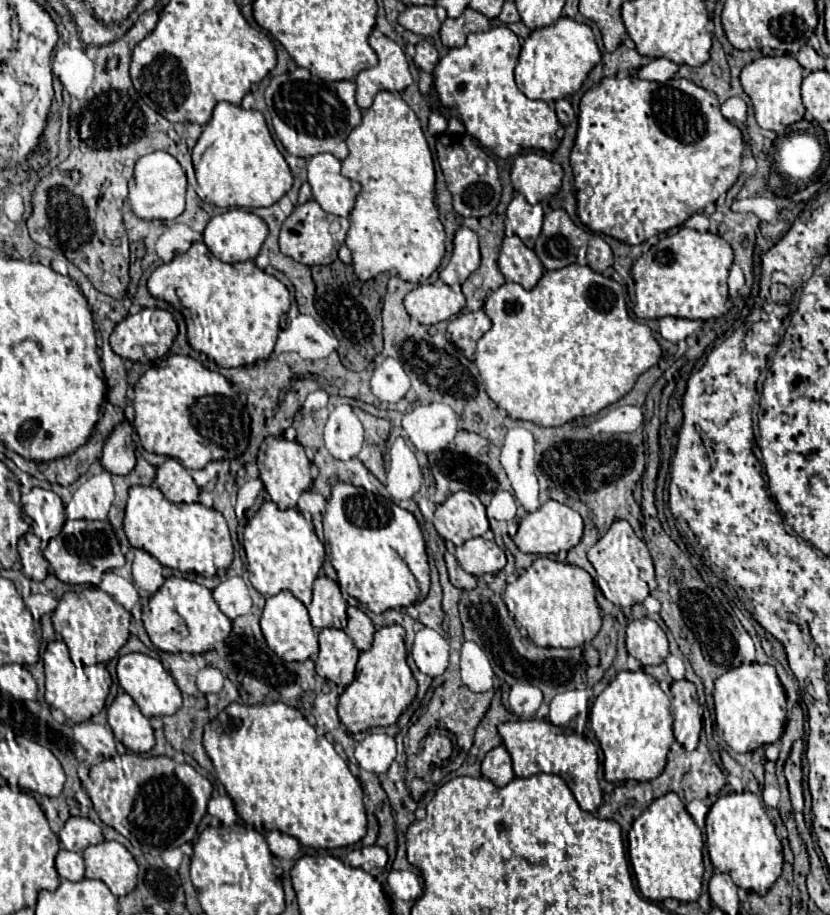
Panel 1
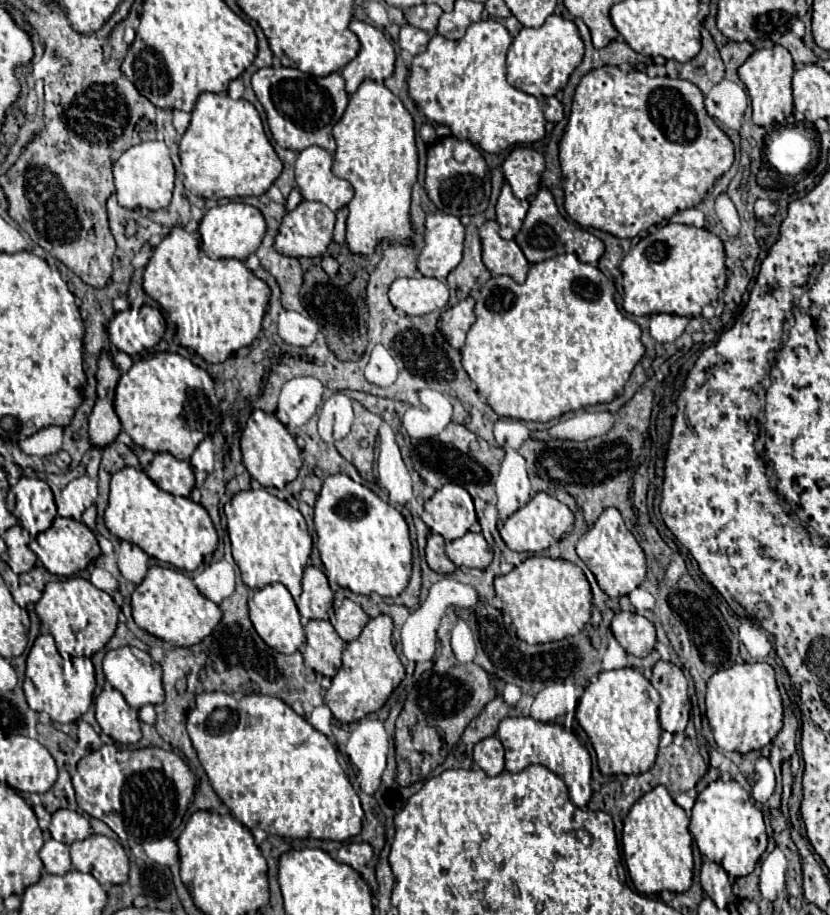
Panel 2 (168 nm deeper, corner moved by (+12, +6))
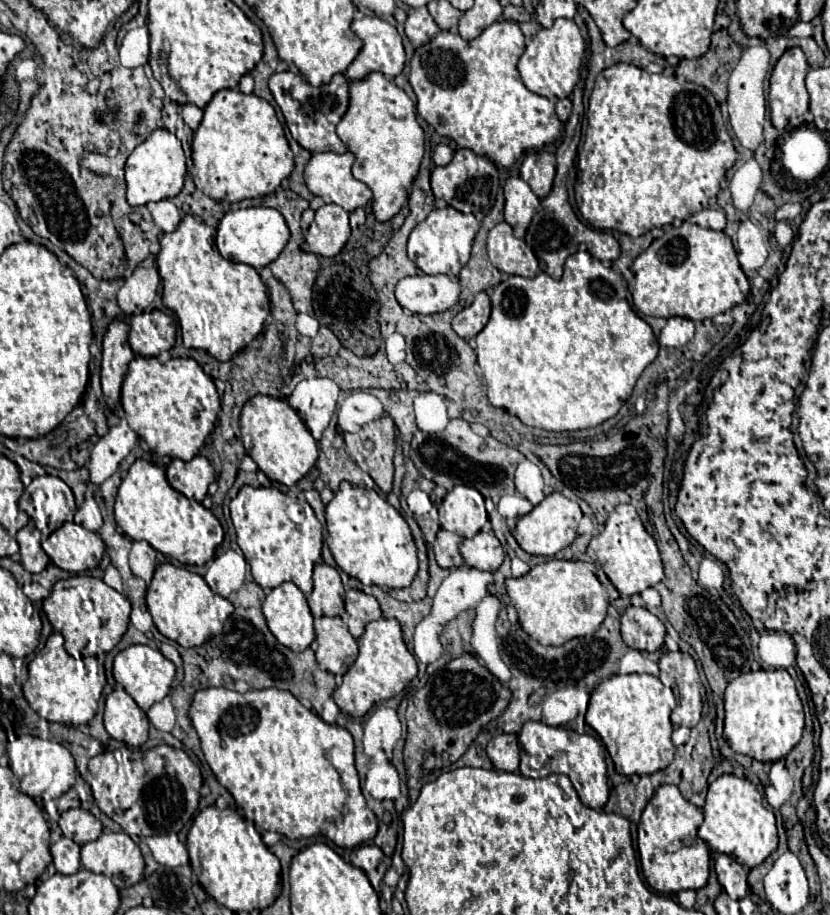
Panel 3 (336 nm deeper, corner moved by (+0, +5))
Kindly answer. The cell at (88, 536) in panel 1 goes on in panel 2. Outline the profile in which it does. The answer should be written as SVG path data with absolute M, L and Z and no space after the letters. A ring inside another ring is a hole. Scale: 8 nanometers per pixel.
M58 516L44 534L38 534L36 538L30 540L30 550L40 558L44 568L56 576L74 576L82 572L90 560L100 556L96 536L82 522L76 522L72 518L62 518L62 516Z

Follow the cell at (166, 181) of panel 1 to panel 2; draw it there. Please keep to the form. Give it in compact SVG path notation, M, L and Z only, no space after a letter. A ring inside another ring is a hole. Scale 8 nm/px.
M152 140L128 148L114 162L114 182L118 202L124 208L148 208L148 210L166 208L170 204L174 188L174 164L170 160L168 146L160 140Z

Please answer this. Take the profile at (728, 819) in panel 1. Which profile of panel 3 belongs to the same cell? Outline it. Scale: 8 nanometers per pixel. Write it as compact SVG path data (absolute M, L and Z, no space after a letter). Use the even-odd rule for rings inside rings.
M722 775L708 787L704 823L700 825L698 835L714 853L732 855L742 867L748 869L758 867L778 847L774 813L762 805L758 789L746 777L736 775Z

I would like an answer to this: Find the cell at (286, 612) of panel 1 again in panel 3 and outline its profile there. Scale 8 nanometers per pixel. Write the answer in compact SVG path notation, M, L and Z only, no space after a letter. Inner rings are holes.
M282 583L272 589L262 609L272 635L290 651L300 653L316 639L306 597L294 583Z

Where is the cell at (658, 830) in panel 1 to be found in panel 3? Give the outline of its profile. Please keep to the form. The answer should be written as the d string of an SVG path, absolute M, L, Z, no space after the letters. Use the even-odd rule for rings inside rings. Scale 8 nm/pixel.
M662 785L642 811L638 825L638 853L646 883L664 895L684 889L702 889L710 875L710 851L698 837L702 811L686 801L676 785Z

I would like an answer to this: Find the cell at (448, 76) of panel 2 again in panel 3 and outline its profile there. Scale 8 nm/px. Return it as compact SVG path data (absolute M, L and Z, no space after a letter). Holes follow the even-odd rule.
M496 21L474 41L464 41L458 33L440 31L430 43L418 47L410 61L410 85L418 99L418 113L440 135L454 139L458 147L468 147L486 155L498 167L510 167L530 149L540 149L558 139L562 123L554 113L554 103L526 89L516 63L524 53L524 35L514 21Z

